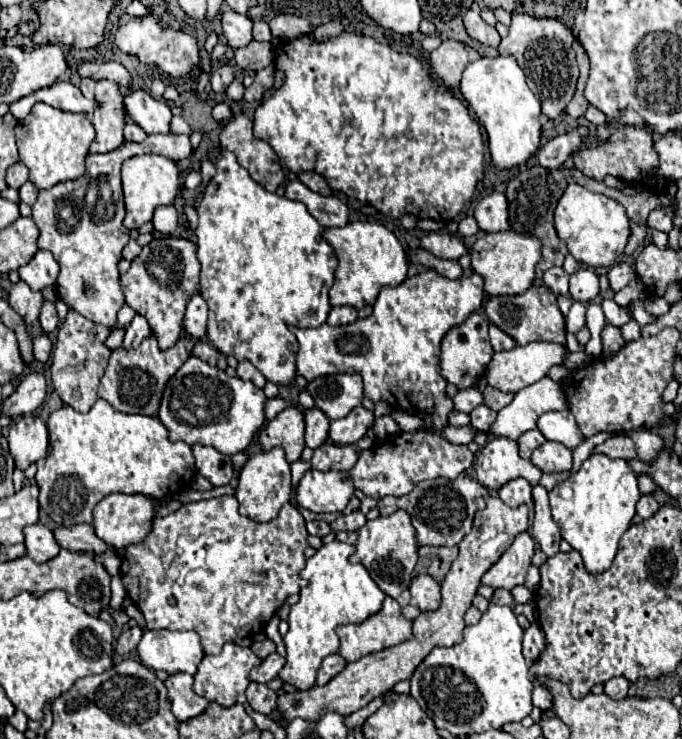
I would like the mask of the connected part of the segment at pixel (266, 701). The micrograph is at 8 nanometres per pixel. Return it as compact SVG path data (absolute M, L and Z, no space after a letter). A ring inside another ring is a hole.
M250 682L248 690L246 690L246 698L248 698L250 708L256 712L270 714L276 708L276 692L270 690L266 684Z

